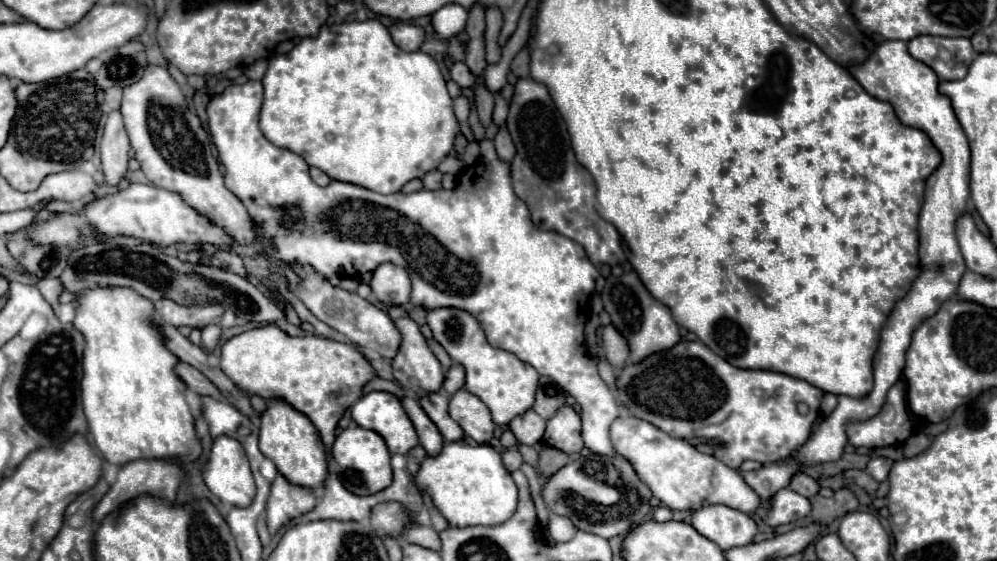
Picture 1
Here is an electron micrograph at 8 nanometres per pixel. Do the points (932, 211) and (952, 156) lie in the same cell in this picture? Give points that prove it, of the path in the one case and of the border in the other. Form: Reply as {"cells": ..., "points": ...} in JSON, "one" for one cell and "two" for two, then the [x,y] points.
{"cells":"one","points":[[940,184]]}

